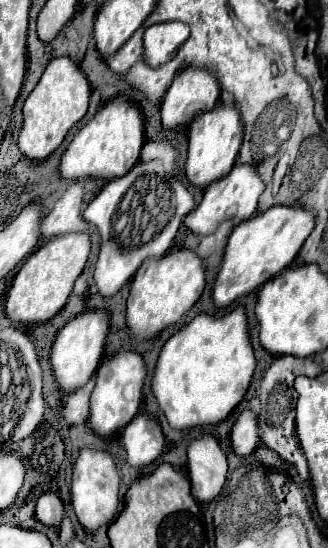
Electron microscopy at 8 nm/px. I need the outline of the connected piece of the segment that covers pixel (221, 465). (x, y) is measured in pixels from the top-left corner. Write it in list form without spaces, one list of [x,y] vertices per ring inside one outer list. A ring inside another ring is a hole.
[[[201,436],[189,444],[187,456],[191,494],[203,504],[215,500],[227,480],[227,458],[219,442],[213,436]]]

